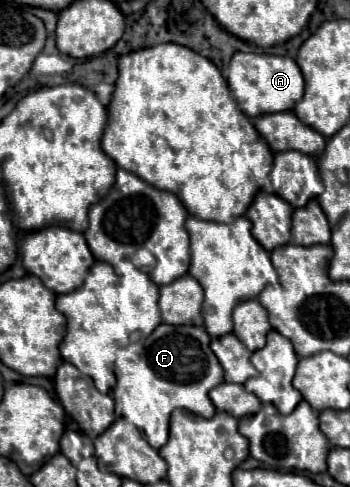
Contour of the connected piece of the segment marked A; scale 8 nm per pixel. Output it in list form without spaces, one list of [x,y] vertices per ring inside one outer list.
[[[236,52],[230,60],[228,86],[240,110],[248,118],[258,118],[260,114],[274,114],[280,110],[292,110],[296,102],[304,96],[302,70],[290,56]]]

